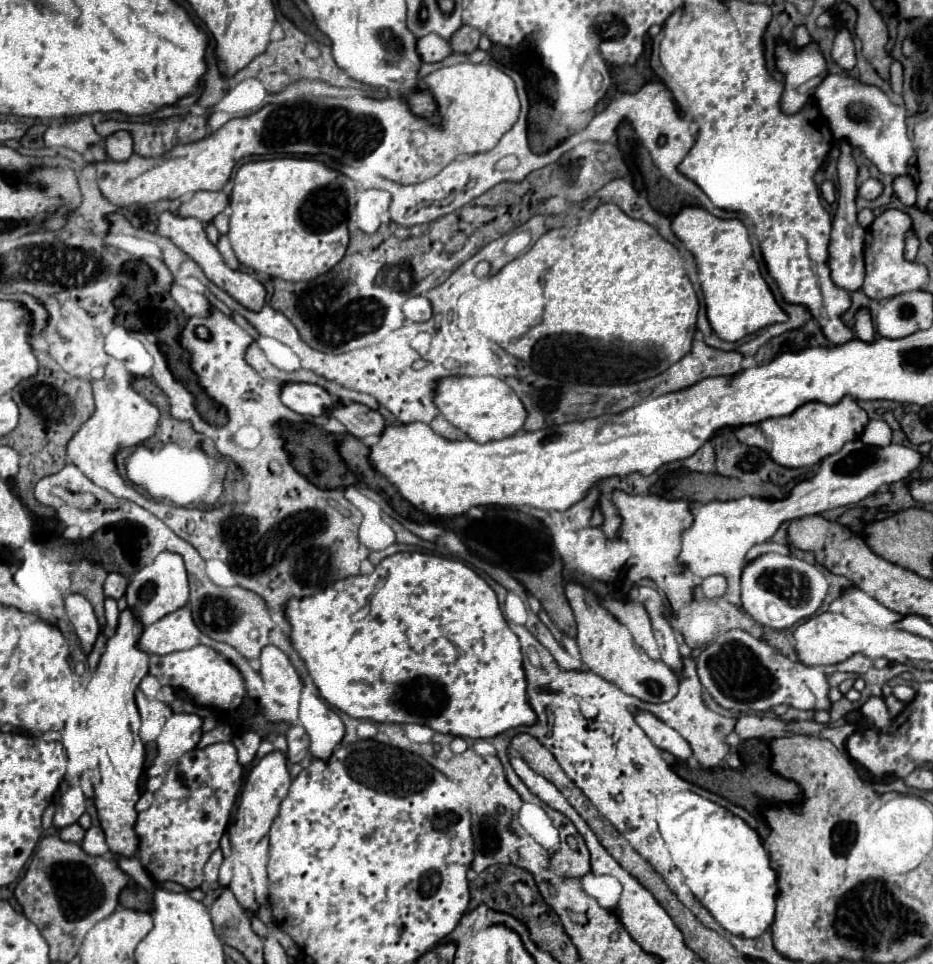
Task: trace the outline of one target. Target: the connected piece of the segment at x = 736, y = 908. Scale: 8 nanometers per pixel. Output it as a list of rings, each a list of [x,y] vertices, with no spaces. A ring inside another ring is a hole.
[[[685,790],[659,796],[657,824],[687,886],[721,928],[741,938],[759,938],[773,924],[775,898],[779,892],[777,872],[771,866],[759,834],[743,818]]]

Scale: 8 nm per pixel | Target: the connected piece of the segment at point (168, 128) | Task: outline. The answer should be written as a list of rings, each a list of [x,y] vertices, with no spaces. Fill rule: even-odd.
[[[187,114],[187,116],[175,116],[163,122],[151,122],[151,124],[135,124],[135,122],[115,122],[115,120],[105,120],[101,124],[95,126],[95,132],[101,138],[107,138],[119,130],[127,130],[133,136],[133,146],[135,146],[135,154],[153,158],[153,156],[161,156],[163,152],[171,150],[175,144],[187,144],[187,142],[197,142],[201,138],[205,138],[207,134],[207,118],[205,116],[195,116],[195,114]]]

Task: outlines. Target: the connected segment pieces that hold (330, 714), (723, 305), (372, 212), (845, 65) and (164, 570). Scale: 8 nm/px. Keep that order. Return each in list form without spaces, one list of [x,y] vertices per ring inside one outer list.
[[[309,690],[301,694],[299,722],[305,726],[311,738],[309,750],[315,758],[327,760],[331,752],[341,744],[341,738],[345,734],[345,726],[339,714]]]
[[[689,206],[673,218],[673,232],[695,258],[707,320],[721,340],[737,342],[765,326],[787,320],[787,314],[779,308],[759,272],[749,234],[741,220],[721,220],[703,208]]]
[[[365,190],[361,192],[357,206],[355,206],[355,222],[357,226],[371,234],[381,226],[381,216],[389,210],[391,204],[391,194],[385,190]]]
[[[845,28],[835,36],[835,44],[833,44],[831,56],[833,56],[833,60],[835,60],[843,70],[851,70],[851,68],[855,66],[853,40],[851,40],[851,34],[849,34]]]
[[[161,552],[149,566],[145,566],[131,578],[125,598],[129,608],[135,612],[135,616],[141,620],[143,626],[149,626],[161,620],[163,616],[183,608],[189,600],[189,580],[183,558],[175,552]]]

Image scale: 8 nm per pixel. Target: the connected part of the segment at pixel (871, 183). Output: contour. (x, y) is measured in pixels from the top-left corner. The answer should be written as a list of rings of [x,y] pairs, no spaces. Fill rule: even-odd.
[[[869,178],[858,188],[858,196],[863,196],[867,200],[879,198],[883,192],[883,184],[875,178]]]

